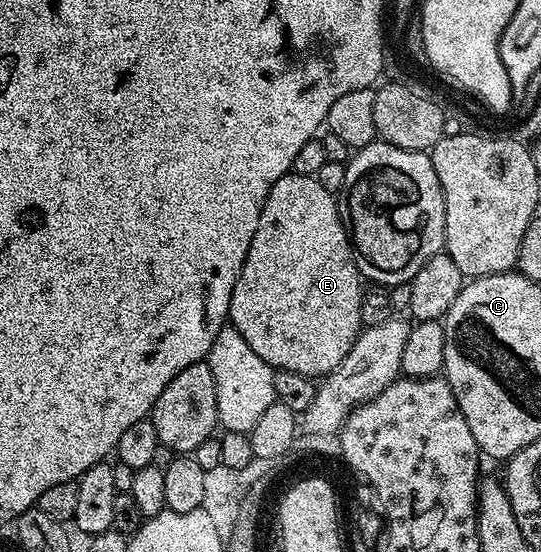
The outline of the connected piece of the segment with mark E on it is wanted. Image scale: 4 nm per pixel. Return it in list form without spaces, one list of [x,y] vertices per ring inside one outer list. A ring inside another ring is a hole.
[[[288,173],[283,175],[267,192],[267,200],[261,209],[259,216],[259,228],[255,228],[255,236],[251,240],[251,248],[245,257],[243,268],[235,280],[235,288],[231,292],[231,304],[229,305],[228,321],[247,340],[248,346],[261,357],[268,366],[273,367],[274,371],[286,370],[287,372],[299,372],[303,376],[317,380],[326,374],[330,374],[351,352],[358,334],[361,333],[363,325],[360,316],[360,302],[363,289],[363,279],[357,270],[357,259],[353,244],[349,240],[349,232],[345,228],[345,222],[341,218],[341,207],[338,199],[315,176],[303,176],[302,174]]]

